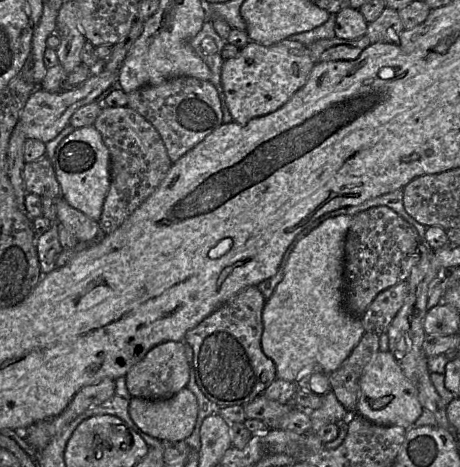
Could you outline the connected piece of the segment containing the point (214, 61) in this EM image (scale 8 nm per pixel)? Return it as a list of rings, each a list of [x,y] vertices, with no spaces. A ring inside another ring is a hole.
[[[205,21],[198,34],[190,40],[190,45],[196,54],[205,62],[211,71],[210,82],[218,92],[223,114],[223,123],[233,122],[221,83],[221,70],[224,59],[221,52],[227,40],[222,39],[213,27],[211,21]]]

